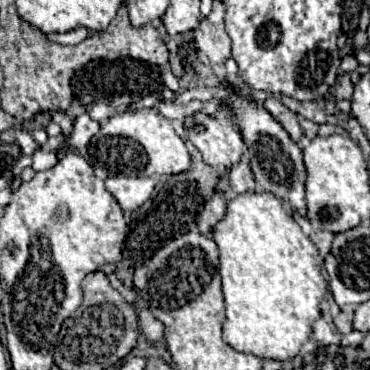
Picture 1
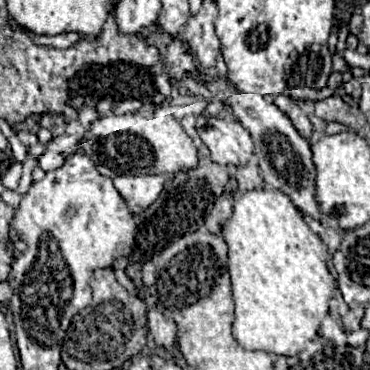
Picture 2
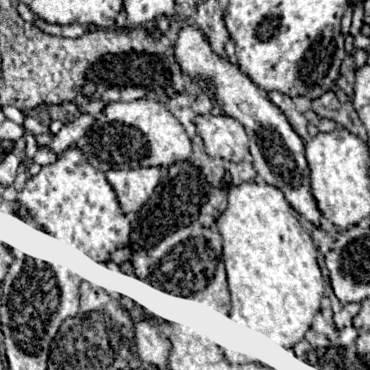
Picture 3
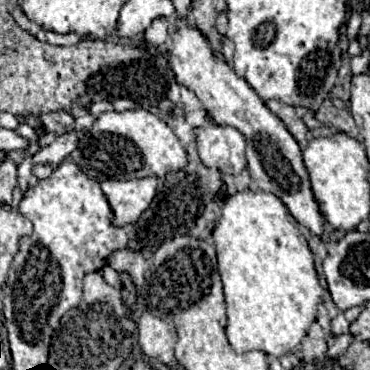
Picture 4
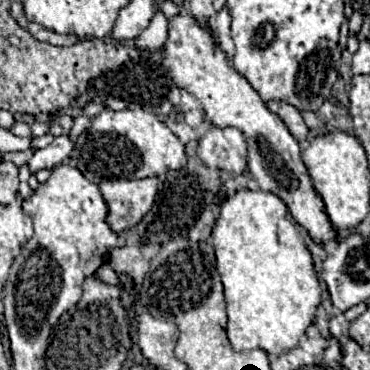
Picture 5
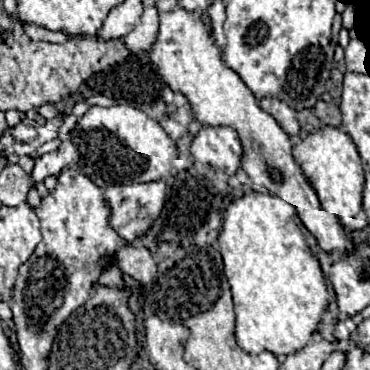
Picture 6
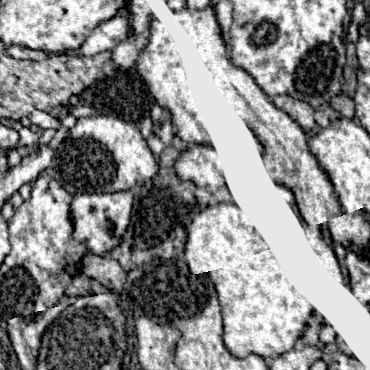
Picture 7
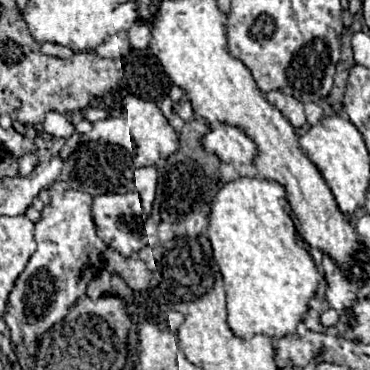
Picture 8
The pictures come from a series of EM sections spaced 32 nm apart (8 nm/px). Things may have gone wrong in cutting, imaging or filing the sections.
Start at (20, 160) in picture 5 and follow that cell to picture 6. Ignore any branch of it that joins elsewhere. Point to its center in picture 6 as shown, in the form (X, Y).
(25, 161)

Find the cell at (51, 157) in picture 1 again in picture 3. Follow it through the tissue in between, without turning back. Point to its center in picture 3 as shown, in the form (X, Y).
(45, 158)

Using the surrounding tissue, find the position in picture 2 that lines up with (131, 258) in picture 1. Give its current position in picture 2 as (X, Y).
(140, 255)

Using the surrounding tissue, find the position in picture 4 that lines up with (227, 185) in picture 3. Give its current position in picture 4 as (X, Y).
(223, 195)

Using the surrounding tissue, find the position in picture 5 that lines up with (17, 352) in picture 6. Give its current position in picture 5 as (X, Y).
(9, 349)

